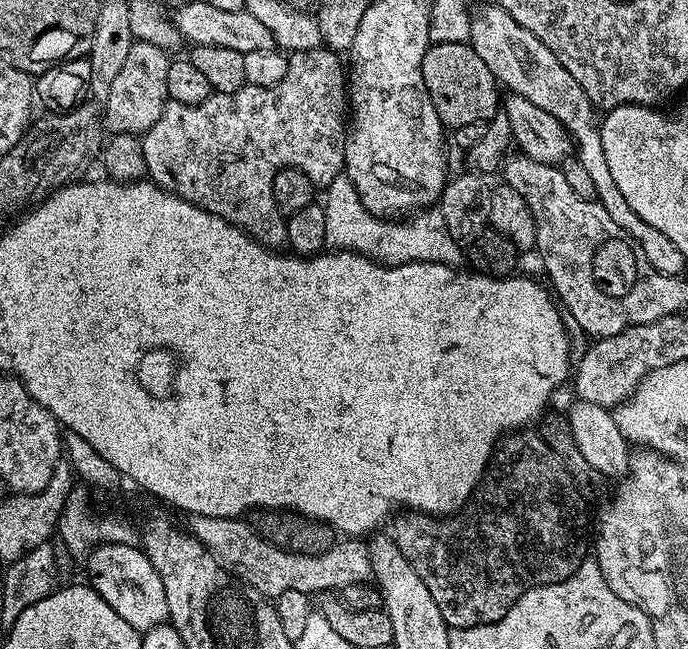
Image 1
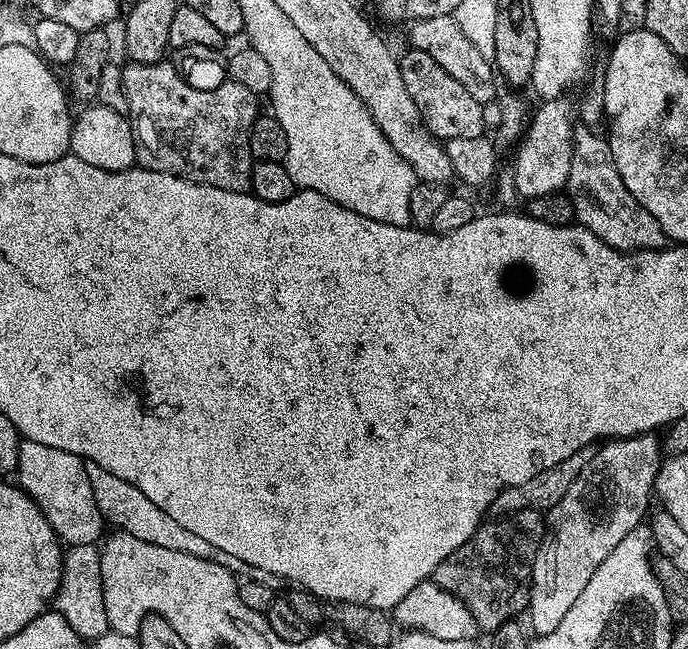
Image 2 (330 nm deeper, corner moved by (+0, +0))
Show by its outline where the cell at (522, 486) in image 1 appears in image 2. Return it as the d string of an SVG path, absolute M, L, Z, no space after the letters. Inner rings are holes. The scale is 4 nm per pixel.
M524 509L512 515L501 516L499 519L489 519L481 523L470 539L454 554L450 554L441 564L434 569L430 577L442 590L454 594L474 614L477 629L495 630L504 624L515 621L519 612L523 613L528 607L528 595L532 589L532 563L540 540L544 537L546 520L539 511Z

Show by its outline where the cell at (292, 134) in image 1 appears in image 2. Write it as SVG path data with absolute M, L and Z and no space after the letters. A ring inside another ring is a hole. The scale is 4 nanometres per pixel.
M125 63L120 69L122 86L128 99L126 116L132 124L136 145L135 163L155 172L169 172L194 180L198 184L209 184L227 192L248 192L252 186L254 157L248 139L258 115L257 93L246 90L238 82L225 79L222 86L214 90L194 90L181 78L171 63L134 64Z

